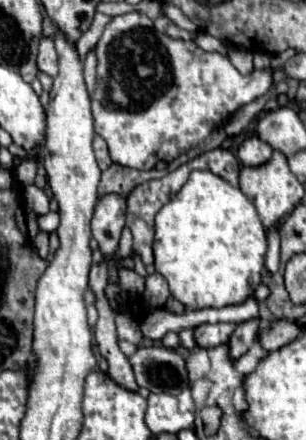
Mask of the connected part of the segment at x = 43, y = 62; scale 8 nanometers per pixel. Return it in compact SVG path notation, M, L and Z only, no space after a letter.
M45 37L41 39L37 67L41 73L47 73L49 77L57 77L57 51L51 39L45 39Z

